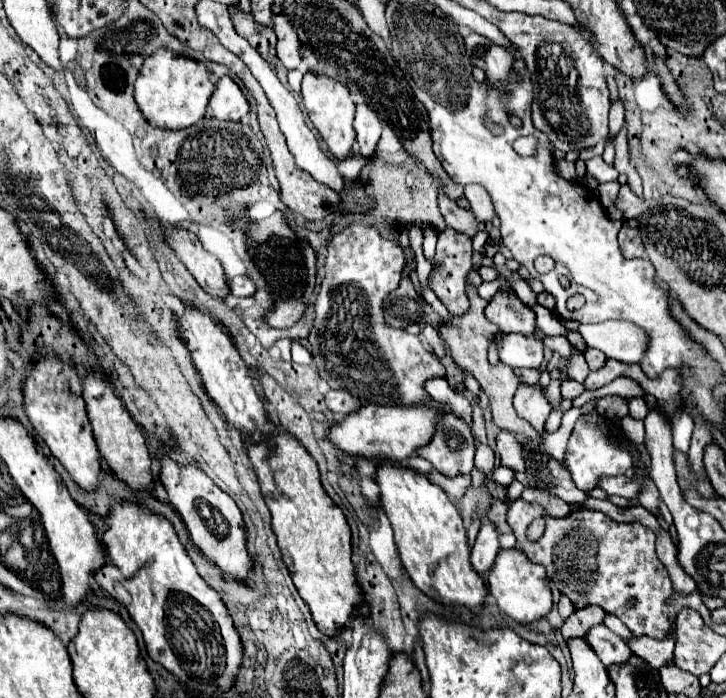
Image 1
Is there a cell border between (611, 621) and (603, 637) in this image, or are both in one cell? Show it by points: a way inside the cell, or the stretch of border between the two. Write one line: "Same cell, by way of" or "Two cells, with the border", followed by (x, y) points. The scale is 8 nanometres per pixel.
Two cells, with the border (603, 625), (609, 628), (611, 632), (617, 634), (617, 636), (620, 636), (623, 640), (628, 641)

